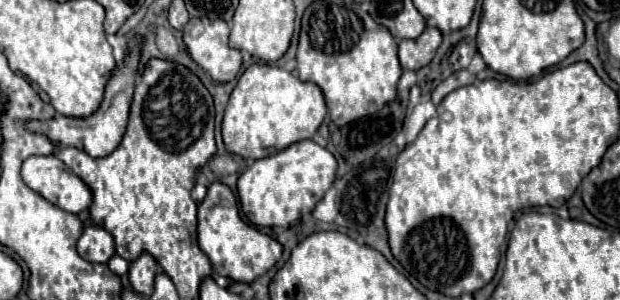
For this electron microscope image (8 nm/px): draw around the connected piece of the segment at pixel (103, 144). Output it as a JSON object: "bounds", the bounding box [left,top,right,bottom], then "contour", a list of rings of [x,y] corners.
{"bounds":[25,44,141,158],"contour":[[[133,44],[125,56],[125,60],[121,64],[117,64],[117,68],[113,70],[107,88],[105,88],[105,100],[101,102],[99,110],[89,116],[89,118],[67,118],[61,114],[55,114],[49,120],[29,120],[25,122],[25,128],[29,132],[39,132],[43,136],[47,136],[53,144],[61,144],[61,146],[73,146],[79,150],[85,150],[87,154],[95,156],[95,158],[103,158],[109,156],[123,138],[123,132],[127,128],[127,118],[129,118],[129,106],[131,106],[131,96],[135,90],[135,78],[139,76],[139,58],[141,58],[141,46]]]}

